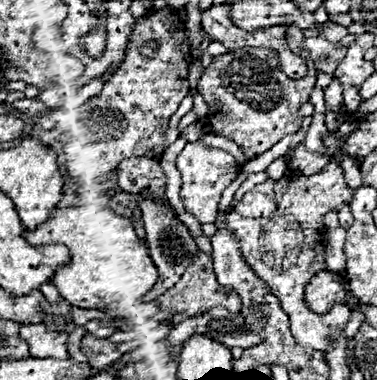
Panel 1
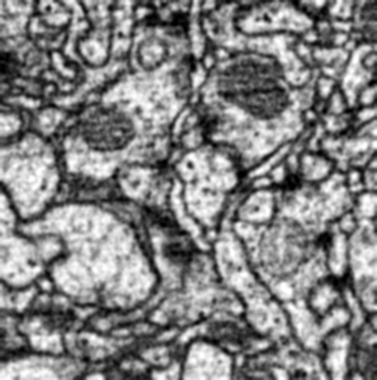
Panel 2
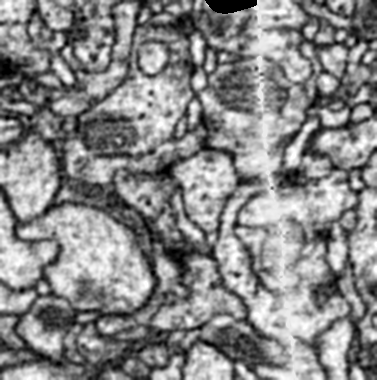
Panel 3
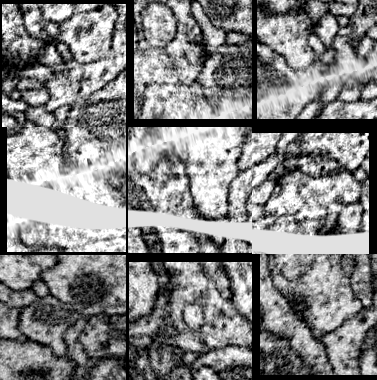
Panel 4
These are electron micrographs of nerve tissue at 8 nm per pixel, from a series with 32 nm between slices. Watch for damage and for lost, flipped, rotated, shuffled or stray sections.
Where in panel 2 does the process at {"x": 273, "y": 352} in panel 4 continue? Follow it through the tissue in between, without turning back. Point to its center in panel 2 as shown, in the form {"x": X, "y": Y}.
{"x": 234, "y": 334}

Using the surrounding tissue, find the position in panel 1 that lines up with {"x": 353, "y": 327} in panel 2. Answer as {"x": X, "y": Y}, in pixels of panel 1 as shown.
{"x": 351, "y": 322}

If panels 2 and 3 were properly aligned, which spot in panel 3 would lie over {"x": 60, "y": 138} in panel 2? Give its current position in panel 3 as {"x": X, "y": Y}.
{"x": 60, "y": 142}

